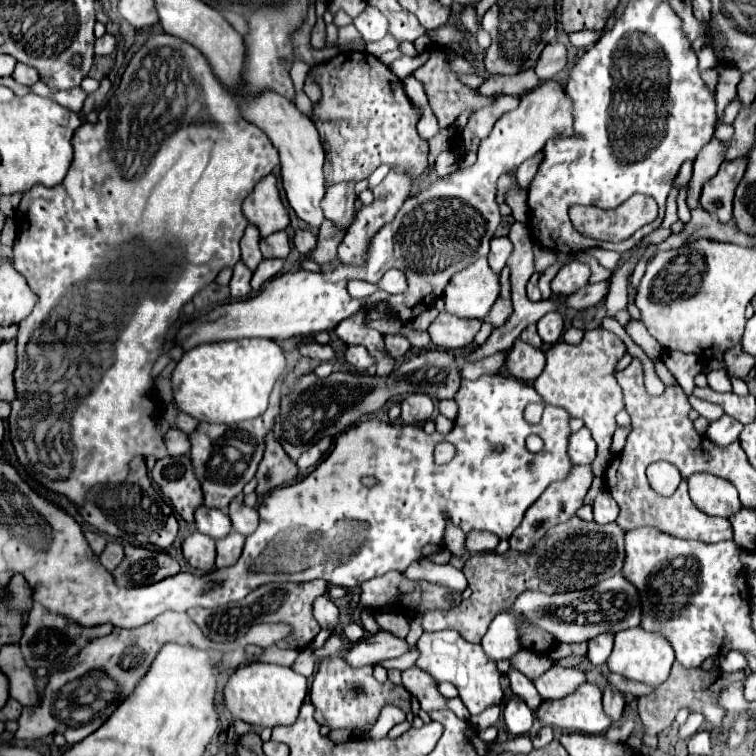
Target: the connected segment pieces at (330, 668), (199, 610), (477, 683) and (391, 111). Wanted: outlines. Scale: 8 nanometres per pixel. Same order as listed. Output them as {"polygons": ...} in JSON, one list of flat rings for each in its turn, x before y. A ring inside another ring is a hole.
{"polygons":[[[323,659,317,675,313,677,313,707,315,719,329,729,355,729,373,723,385,705,395,705,405,713,411,709,411,695,403,685,391,681,377,683,373,667,351,667,343,659]],[[323,579,317,581,307,581,307,583,265,583,257,589,253,589,245,599,235,601,235,603,227,603,221,607,213,609,205,609,205,607,193,607,187,611,187,615,201,627,201,631,205,633,207,639,211,641,235,641,239,637,243,637,251,625,255,623,287,623,291,627,291,633,287,637,287,641,291,645,281,645,285,649,295,649,301,651,307,647,307,643,295,643,297,639,313,639,321,627,315,621,311,607,313,601,323,595,327,591,327,583]],[[443,629,433,633,423,633,417,641,417,649,421,651,421,657,417,659,417,667,429,671,437,681,453,683,471,715,479,715,485,707,493,703,501,703,503,689,499,683,501,675,497,663,485,655,481,645,465,641,457,631]],[[361,51,339,53,337,57,315,65,309,69,307,77,311,77,321,87,321,99,313,103,311,119,319,131,321,145,325,147,325,185,361,181,367,179,379,165,389,165,391,171,411,175,412,187,410,197,421,189,428,187,427,180,427,141,417,135,417,121,421,113,415,111,413,103,403,91,403,83,391,73,391,69,381,63,377,57]]]}

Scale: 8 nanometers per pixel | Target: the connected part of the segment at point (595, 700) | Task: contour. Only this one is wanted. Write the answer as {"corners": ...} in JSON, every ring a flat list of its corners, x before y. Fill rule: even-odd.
{"corners":[[593,683,577,687,575,693,563,699,547,699,537,709,537,719,545,725,565,731,599,735,611,727,611,719,601,705,601,689]]}

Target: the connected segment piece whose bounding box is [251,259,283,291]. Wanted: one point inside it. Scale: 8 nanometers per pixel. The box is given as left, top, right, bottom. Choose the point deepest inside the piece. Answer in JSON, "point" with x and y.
{"point":[268,268]}

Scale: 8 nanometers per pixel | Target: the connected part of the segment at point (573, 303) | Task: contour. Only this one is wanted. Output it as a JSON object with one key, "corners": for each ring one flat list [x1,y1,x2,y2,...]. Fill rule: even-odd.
{"corners":[[601,281,601,283,595,283,595,285,585,285,581,291,569,295,567,303,569,303,571,309,579,309,579,307,587,309,587,307,593,307,599,301,603,301,607,291,609,291,609,281]]}

